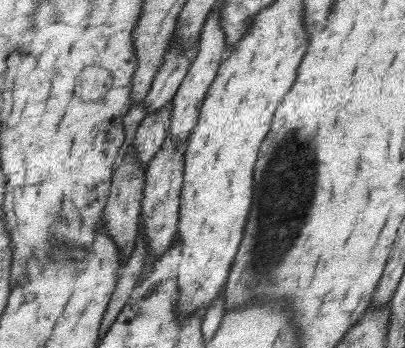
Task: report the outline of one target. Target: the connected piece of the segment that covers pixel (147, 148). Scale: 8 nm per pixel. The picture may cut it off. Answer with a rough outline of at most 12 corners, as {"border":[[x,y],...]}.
{"border":[[172,100],[146,115],[133,147],[145,167],[166,142]]}

